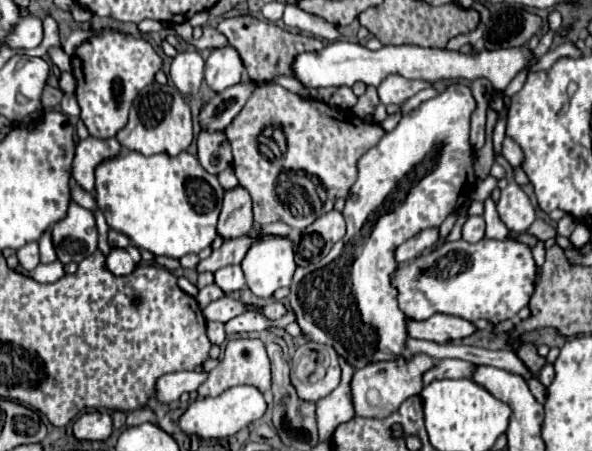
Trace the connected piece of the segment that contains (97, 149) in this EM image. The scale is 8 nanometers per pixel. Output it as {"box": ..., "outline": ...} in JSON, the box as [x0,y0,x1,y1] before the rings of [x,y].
{"box":[73,137,121,193],"outline":[[[87,137],[77,143],[75,157],[73,157],[73,179],[89,193],[95,189],[95,167],[109,157],[115,157],[121,153],[121,145],[115,137],[109,137],[105,141],[97,137]]]}

